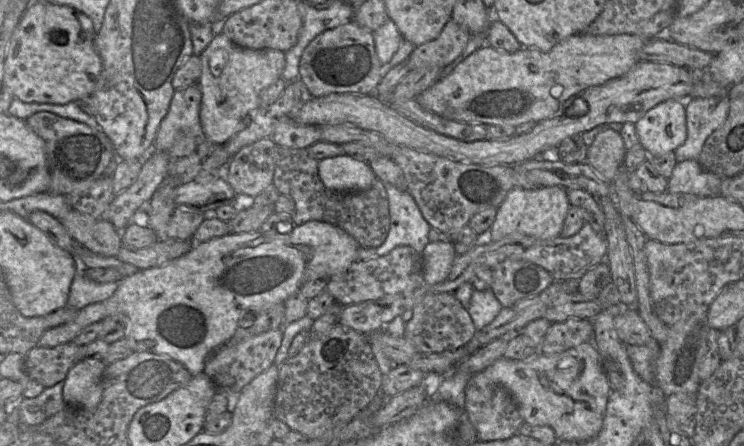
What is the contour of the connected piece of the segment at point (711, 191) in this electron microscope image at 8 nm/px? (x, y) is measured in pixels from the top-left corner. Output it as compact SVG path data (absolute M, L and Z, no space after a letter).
M685 160L675 165L668 180L667 191L698 197L715 197L720 194L721 183L722 179L703 169L698 160Z

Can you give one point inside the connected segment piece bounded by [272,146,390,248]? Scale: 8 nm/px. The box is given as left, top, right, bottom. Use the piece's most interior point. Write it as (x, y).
(364, 215)

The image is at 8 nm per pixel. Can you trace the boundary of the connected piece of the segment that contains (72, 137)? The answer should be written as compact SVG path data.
M45 111L36 112L24 121L45 142L50 193L64 196L79 193L87 189L94 180L111 171L118 161L113 144L100 128L92 128Z

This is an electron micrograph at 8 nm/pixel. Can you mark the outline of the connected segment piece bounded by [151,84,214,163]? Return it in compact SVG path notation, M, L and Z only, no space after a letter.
M198 84L174 91L168 112L162 119L154 138L151 153L165 153L170 163L183 157L189 157L193 153L197 153L201 160L210 154L214 146L206 138L200 123L201 99L202 95Z

